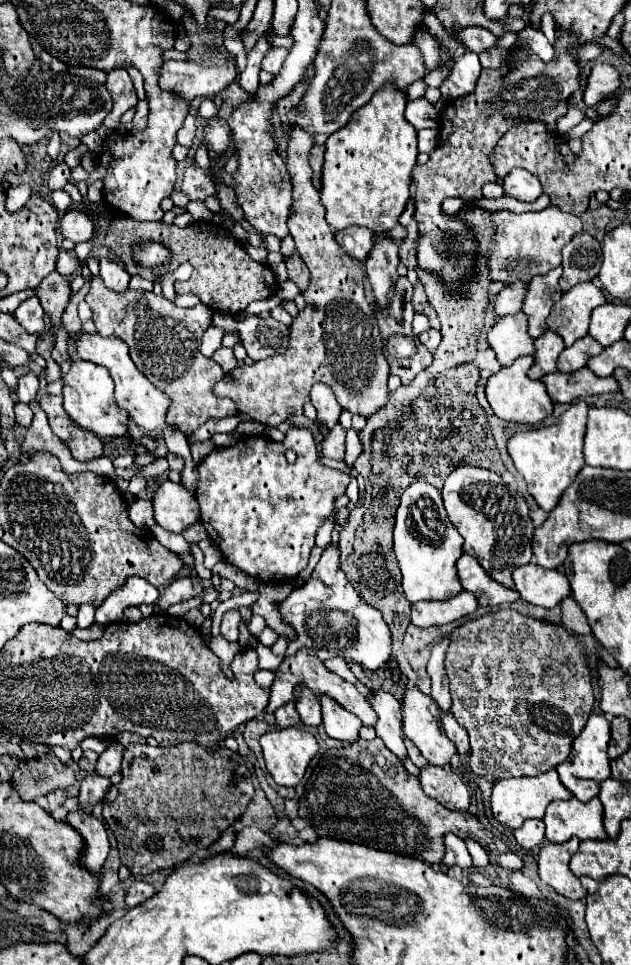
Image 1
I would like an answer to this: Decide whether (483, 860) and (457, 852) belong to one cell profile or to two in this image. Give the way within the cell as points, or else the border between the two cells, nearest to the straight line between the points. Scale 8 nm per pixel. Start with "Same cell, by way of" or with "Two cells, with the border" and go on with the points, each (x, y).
Two cells, with the border (464, 840), (469, 855), (471, 856), (473, 866)

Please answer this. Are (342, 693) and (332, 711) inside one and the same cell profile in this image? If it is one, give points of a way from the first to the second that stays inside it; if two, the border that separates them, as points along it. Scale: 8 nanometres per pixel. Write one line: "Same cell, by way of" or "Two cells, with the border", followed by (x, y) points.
Two cells, with the border (319, 699), (323, 695), (329, 696), (333, 701), (340, 703), (341, 707), (357, 715), (364, 726)

